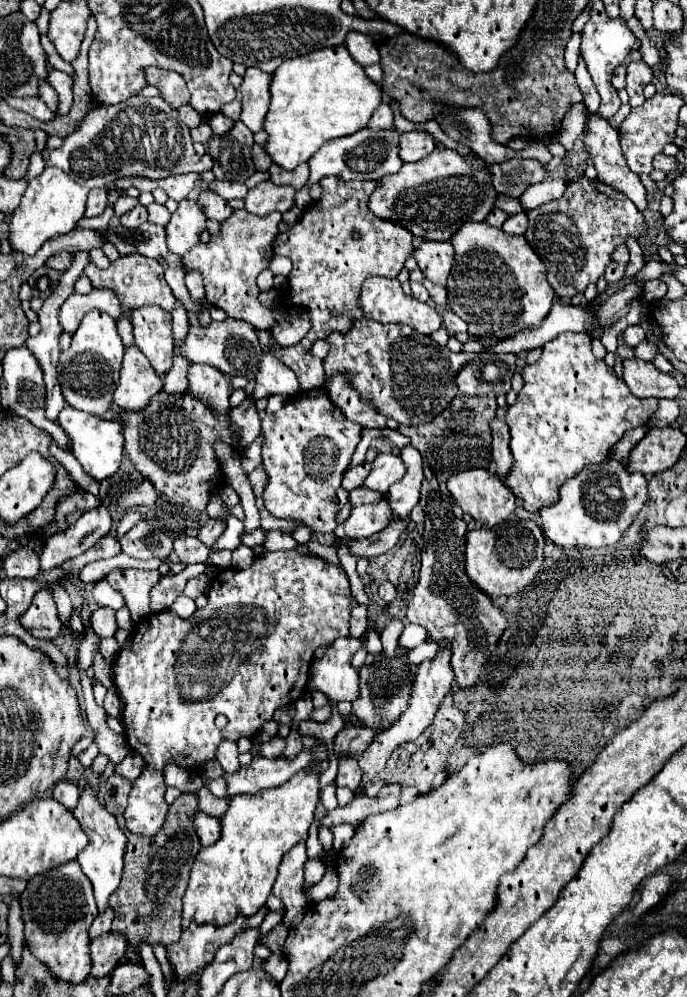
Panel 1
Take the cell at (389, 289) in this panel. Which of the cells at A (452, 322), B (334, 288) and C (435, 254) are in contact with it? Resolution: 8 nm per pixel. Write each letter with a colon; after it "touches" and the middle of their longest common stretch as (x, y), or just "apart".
A: touches (441, 318)
B: touches (362, 284)
C: apart

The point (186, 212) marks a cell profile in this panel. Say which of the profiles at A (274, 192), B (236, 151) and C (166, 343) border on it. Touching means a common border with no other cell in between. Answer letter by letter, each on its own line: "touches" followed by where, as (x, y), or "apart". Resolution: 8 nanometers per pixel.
A: apart
B: apart
C: apart

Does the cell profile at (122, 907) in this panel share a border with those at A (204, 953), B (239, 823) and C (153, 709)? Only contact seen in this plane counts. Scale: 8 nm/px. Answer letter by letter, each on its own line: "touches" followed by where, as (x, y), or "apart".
A: touches (175, 941)
B: touches (186, 887)
C: touches (153, 833)

